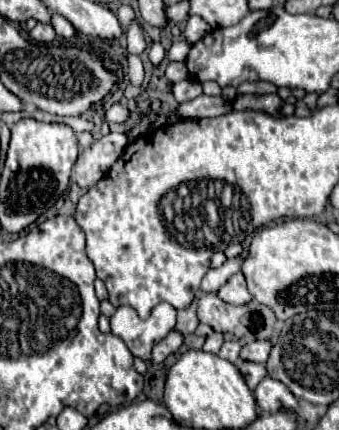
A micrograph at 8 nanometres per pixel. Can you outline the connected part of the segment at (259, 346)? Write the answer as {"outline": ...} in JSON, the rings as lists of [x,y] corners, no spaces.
{"outline":[[[256,340],[256,342],[246,342],[240,350],[240,358],[242,360],[252,360],[252,362],[266,362],[268,354],[272,350],[272,342],[270,340]]]}

